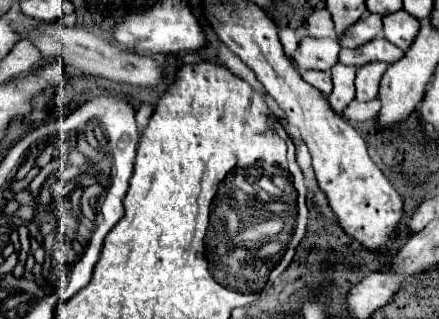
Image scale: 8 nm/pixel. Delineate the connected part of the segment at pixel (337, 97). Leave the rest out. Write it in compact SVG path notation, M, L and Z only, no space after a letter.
M338 63L336 67L330 69L332 73L332 83L334 83L334 91L330 93L328 101L332 105L332 109L336 113L342 113L352 101L354 101L354 79L356 79L356 67L346 67L342 63Z

